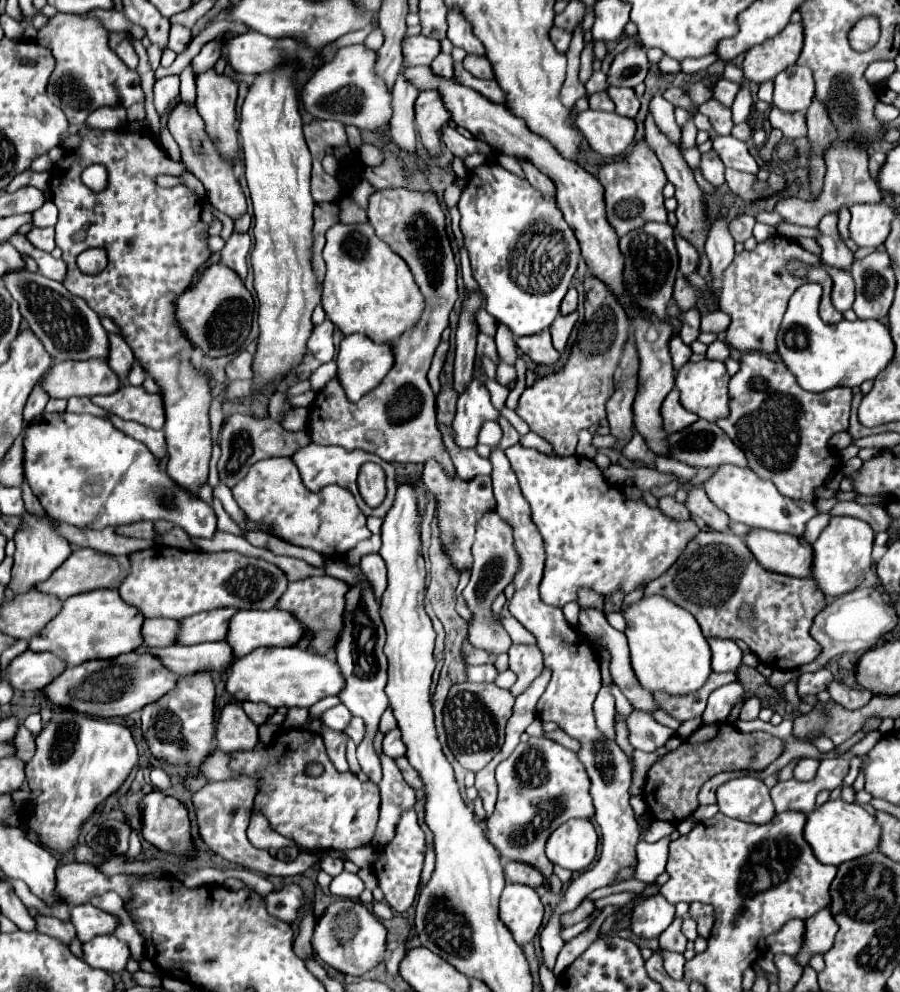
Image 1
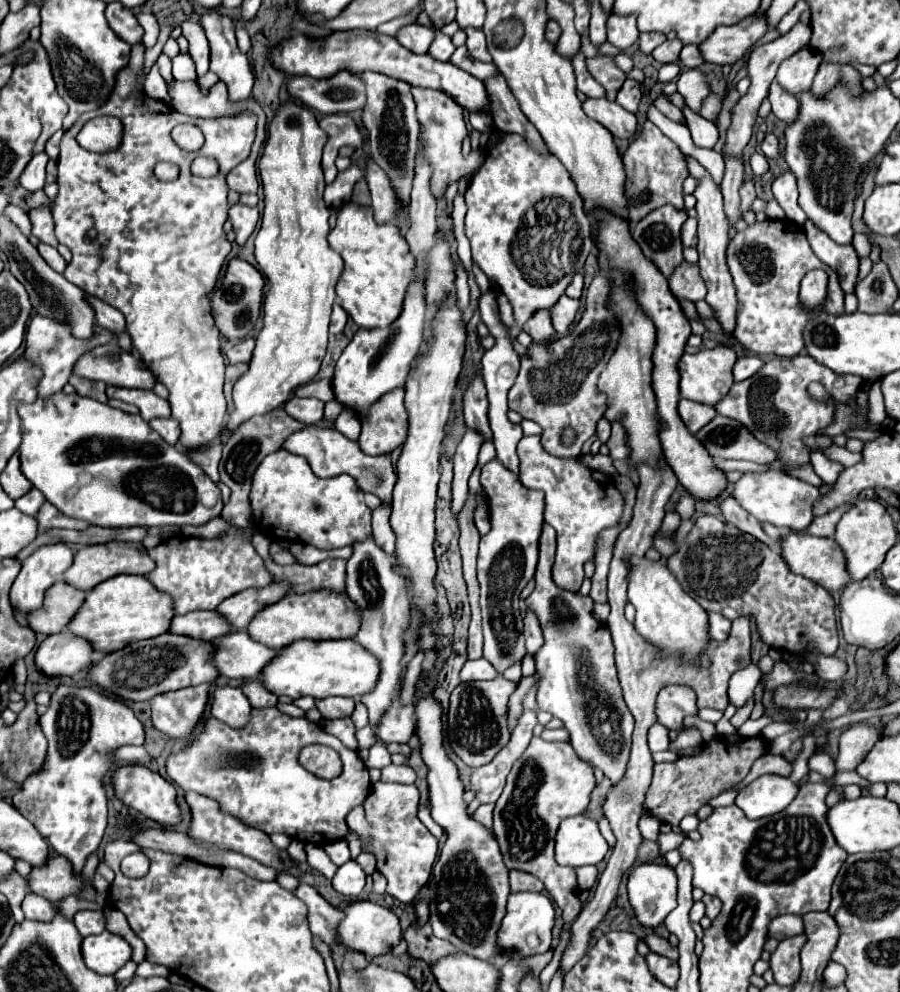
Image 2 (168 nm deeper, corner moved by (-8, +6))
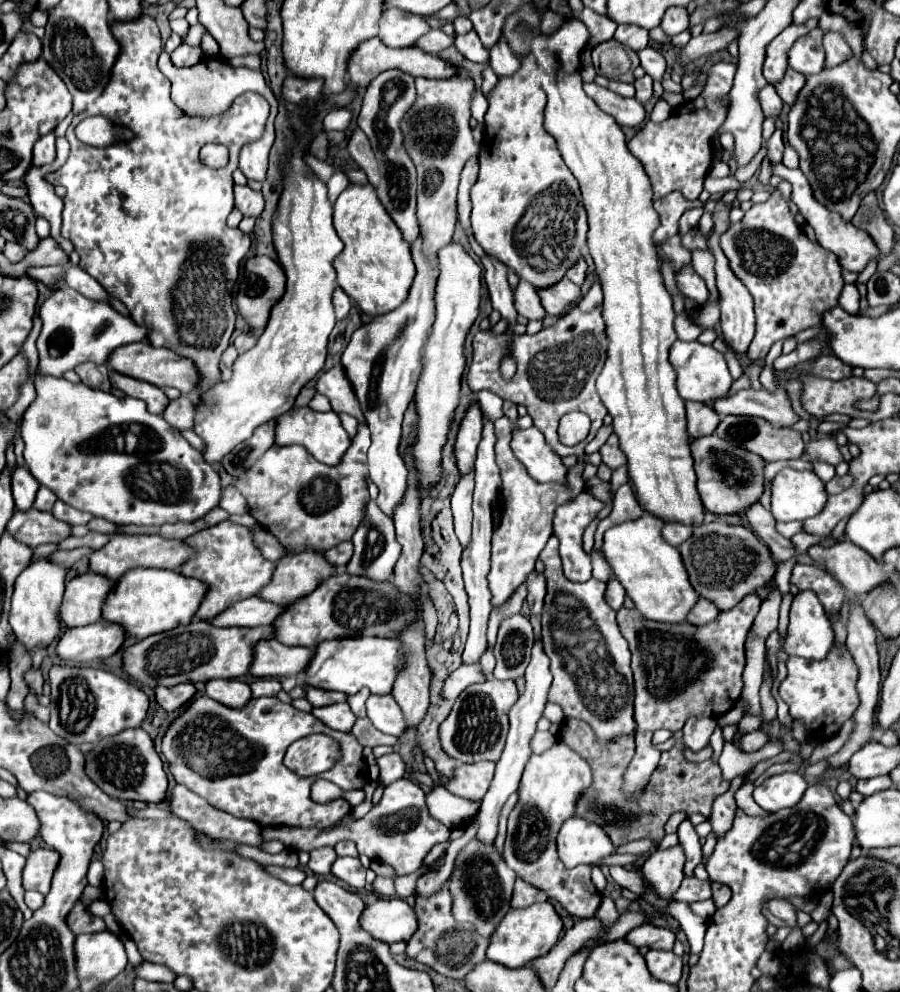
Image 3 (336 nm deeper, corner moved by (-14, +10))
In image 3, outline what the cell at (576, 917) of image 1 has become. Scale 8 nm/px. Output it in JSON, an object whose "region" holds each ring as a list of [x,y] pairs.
{"region":[[[557,741],[541,755],[531,755],[519,783],[521,791],[517,789],[517,793],[523,793],[523,799],[517,801],[509,815],[507,839],[503,849],[503,859],[517,873],[517,877],[523,877],[527,883],[543,889],[549,899],[559,901],[567,909],[567,913],[579,919],[593,917],[595,907],[599,907],[601,903],[601,893],[591,883],[590,865],[567,869],[561,863],[561,859],[557,857],[557,833],[567,819],[575,817],[577,801],[589,785],[589,763],[563,741]]]}

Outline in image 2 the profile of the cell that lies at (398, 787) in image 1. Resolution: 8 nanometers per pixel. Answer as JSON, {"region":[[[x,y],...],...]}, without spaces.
{"region":[[[391,763],[381,771],[381,779],[391,783],[415,783],[415,771],[407,763],[405,765]]]}

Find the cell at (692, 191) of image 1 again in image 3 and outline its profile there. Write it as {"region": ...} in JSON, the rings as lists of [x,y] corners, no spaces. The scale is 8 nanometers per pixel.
{"region":[[[721,199],[715,201],[715,211],[713,211],[713,231],[707,239],[709,243],[709,251],[713,253],[715,257],[715,275],[717,275],[717,289],[719,289],[719,309],[721,309],[721,333],[723,333],[723,339],[725,343],[735,351],[735,353],[745,353],[753,335],[755,335],[755,315],[753,315],[753,297],[751,293],[745,289],[745,285],[735,277],[735,273],[731,271],[729,267],[729,261],[719,245],[719,239],[721,235],[731,227],[731,219],[729,219],[729,213],[731,213],[731,205],[723,203]]]}

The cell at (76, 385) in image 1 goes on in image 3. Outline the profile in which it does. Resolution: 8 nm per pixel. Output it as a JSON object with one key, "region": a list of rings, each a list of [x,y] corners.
{"region":[[[147,341],[117,347],[109,355],[107,367],[111,371],[117,371],[121,375],[127,375],[127,377],[133,377],[133,379],[139,379],[139,381],[147,381],[147,383],[157,385],[161,389],[163,387],[175,387],[181,393],[191,393],[193,387],[197,385],[197,373],[195,373],[195,367],[191,365],[191,361],[179,357],[177,353],[171,353],[169,349],[155,349]]]}

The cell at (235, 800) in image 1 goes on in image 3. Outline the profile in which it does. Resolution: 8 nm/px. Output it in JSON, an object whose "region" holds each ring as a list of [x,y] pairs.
{"region":[[[177,785],[173,789],[171,811],[173,811],[173,815],[177,815],[177,817],[185,819],[187,823],[191,823],[191,827],[195,831],[201,831],[201,833],[205,833],[205,835],[209,835],[213,839],[227,839],[227,841],[233,841],[233,843],[239,843],[239,845],[253,845],[253,847],[261,847],[263,845],[263,829],[261,829],[259,823],[233,817],[233,815],[209,805],[201,795],[193,793],[191,789],[187,789],[183,785]]]}

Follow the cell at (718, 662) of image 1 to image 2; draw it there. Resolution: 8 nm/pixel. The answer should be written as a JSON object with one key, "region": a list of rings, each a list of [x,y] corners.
{"region":[[[707,613],[709,615],[709,635],[715,641],[725,641],[731,629],[731,621],[721,617],[721,613]]]}

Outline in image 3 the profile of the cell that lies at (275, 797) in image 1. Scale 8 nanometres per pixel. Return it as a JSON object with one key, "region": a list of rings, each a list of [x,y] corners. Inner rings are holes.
{"region":[[[205,695],[195,697],[193,703],[167,729],[167,733],[163,737],[163,755],[165,755],[169,771],[171,771],[171,775],[175,777],[177,783],[181,783],[187,789],[199,793],[203,799],[207,799],[211,805],[219,807],[221,811],[227,811],[233,817],[251,819],[259,825],[329,829],[329,827],[337,825],[345,815],[351,813],[351,805],[343,797],[333,799],[329,803],[315,803],[309,795],[311,785],[317,779],[327,779],[327,781],[335,783],[337,787],[341,787],[343,791],[351,791],[351,789],[363,789],[369,781],[369,769],[367,769],[367,763],[363,759],[363,747],[355,741],[353,733],[341,733],[341,731],[329,729],[327,725],[323,725],[311,713],[297,711],[293,705],[281,703],[277,697],[251,699],[249,705],[245,709],[239,709],[239,711],[237,709],[227,709],[225,705],[219,705],[217,701],[211,701]],[[311,733],[331,735],[335,741],[339,741],[343,755],[341,755],[339,763],[333,769],[329,769],[325,773],[319,773],[319,775],[313,775],[313,777],[303,777],[295,771],[291,773],[291,769],[287,769],[283,765],[283,757],[285,757],[287,747],[293,741],[297,741],[301,737],[307,737]]]}

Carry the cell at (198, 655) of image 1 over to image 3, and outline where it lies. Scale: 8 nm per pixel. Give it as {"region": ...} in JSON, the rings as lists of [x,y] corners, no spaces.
{"region":[[[261,639],[253,649],[249,673],[253,677],[299,675],[299,669],[307,665],[307,657],[311,657],[307,647],[287,647],[275,639]]]}

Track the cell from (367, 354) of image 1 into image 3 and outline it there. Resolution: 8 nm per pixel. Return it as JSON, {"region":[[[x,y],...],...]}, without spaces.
{"region":[[[419,233],[419,237],[411,243],[411,257],[417,267],[417,275],[413,279],[407,301],[399,305],[399,309],[383,317],[375,317],[371,323],[359,327],[353,333],[341,359],[345,375],[353,385],[361,411],[371,429],[371,447],[367,451],[367,465],[369,465],[371,481],[379,489],[375,503],[387,517],[393,517],[395,509],[399,507],[407,491],[409,471],[399,453],[401,421],[415,393],[415,385],[419,379],[419,353],[429,337],[429,329],[435,319],[433,293],[435,293],[437,271],[435,265],[423,253],[423,233]]]}

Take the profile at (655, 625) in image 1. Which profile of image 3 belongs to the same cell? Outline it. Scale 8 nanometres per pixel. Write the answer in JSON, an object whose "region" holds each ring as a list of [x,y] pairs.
{"region":[[[645,513],[641,519],[615,525],[605,531],[603,553],[615,577],[645,619],[659,623],[687,623],[687,615],[695,607],[699,595],[689,583],[679,551],[663,541],[661,527],[663,521],[649,513]]]}

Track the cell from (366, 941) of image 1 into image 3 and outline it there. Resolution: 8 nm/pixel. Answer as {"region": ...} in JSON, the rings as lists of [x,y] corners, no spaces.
{"region":[[[377,899],[361,913],[361,927],[383,943],[409,941],[417,929],[415,911],[403,899]]]}

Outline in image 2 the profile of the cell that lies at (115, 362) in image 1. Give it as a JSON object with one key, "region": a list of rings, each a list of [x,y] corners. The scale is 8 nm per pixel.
{"region":[[[87,295],[87,301],[89,301],[89,305],[93,305],[97,325],[113,331],[115,335],[119,335],[121,331],[125,331],[125,317],[123,317],[121,311],[117,311],[115,307],[99,301],[99,299],[93,297],[93,295]]]}

